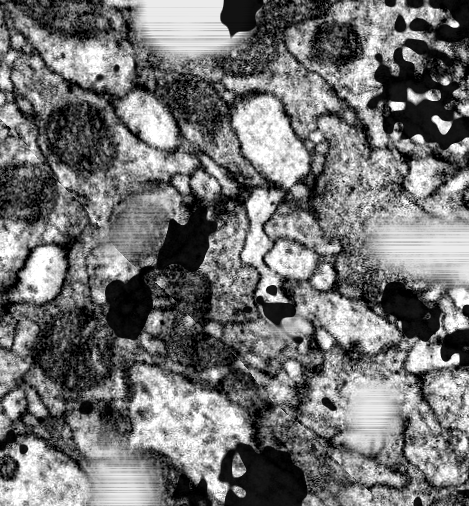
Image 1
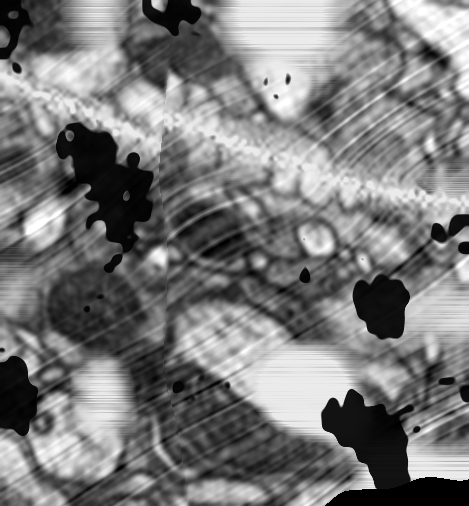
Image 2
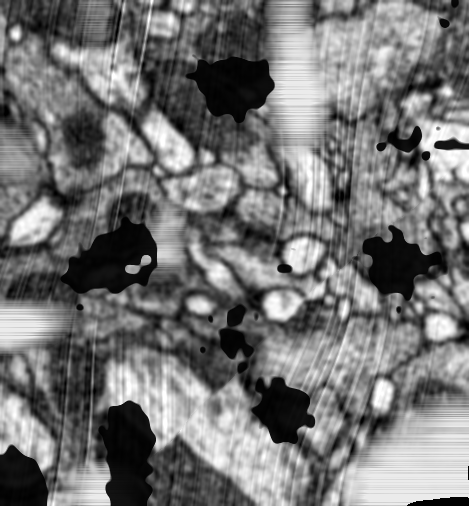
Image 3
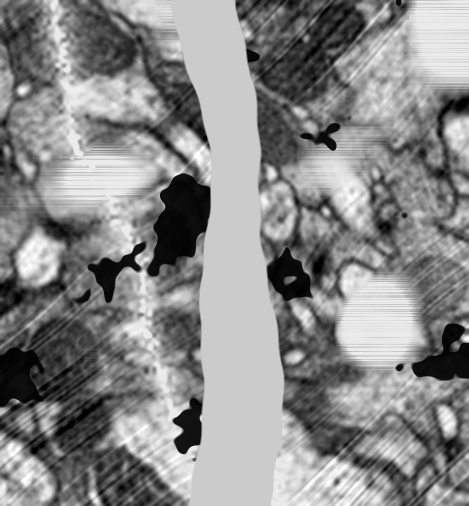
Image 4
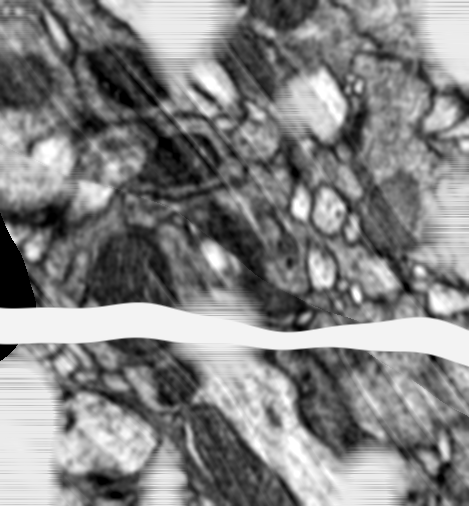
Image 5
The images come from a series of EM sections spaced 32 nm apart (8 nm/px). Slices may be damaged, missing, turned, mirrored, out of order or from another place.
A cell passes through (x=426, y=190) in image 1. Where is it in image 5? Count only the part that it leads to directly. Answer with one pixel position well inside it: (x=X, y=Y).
(x=446, y=113)

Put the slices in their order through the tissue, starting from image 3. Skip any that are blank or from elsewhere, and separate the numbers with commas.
3, 4, 2, 5, 1

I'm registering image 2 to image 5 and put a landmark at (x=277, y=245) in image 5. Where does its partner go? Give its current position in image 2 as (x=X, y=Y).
(x=256, y=216)

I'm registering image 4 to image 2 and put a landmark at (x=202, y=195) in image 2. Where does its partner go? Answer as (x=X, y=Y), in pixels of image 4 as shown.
(x=182, y=298)

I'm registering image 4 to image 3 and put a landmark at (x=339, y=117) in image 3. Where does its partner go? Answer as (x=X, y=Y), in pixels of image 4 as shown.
(x=382, y=142)

